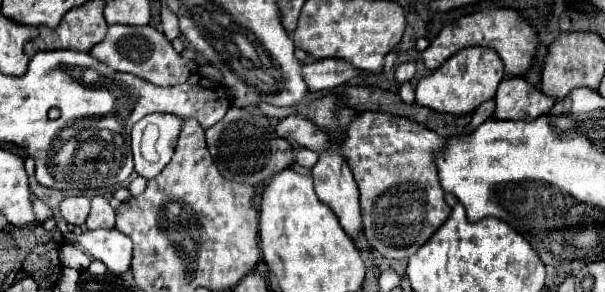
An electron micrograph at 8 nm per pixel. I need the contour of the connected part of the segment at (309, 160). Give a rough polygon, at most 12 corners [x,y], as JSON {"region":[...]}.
{"region":[[302,148],[296,162],[304,168],[312,168],[318,160],[314,150]]}

